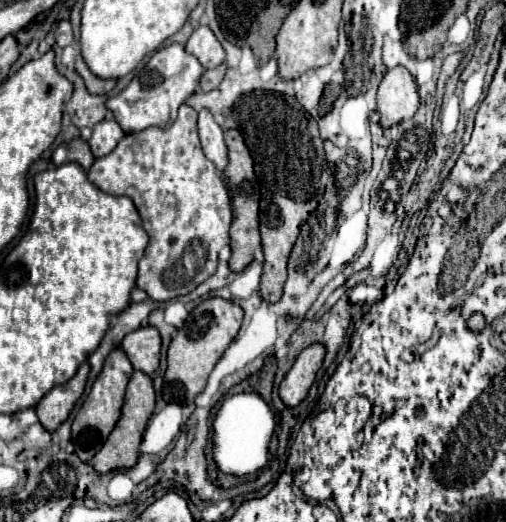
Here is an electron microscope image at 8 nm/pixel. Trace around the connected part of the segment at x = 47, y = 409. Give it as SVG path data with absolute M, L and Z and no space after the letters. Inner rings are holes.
M84 363L78 373L64 385L54 387L38 405L36 405L36 415L40 425L54 433L70 415L70 411L74 409L76 401L80 399L80 395L84 393L86 387L86 379L90 373L90 365Z

